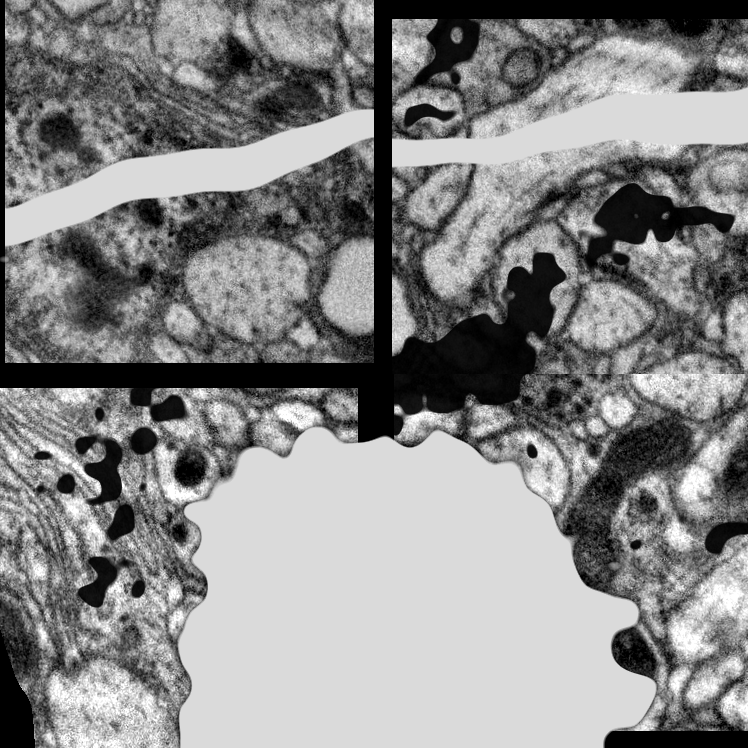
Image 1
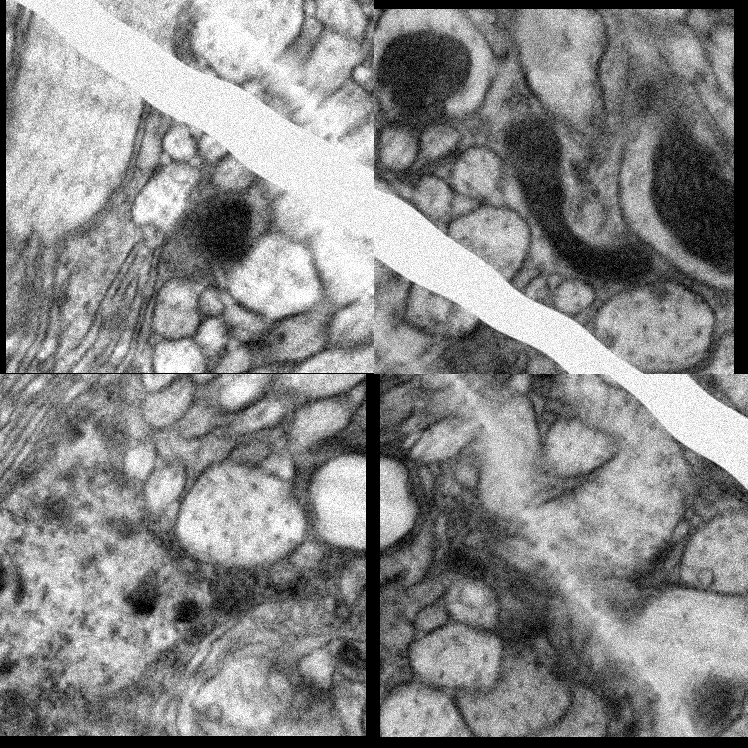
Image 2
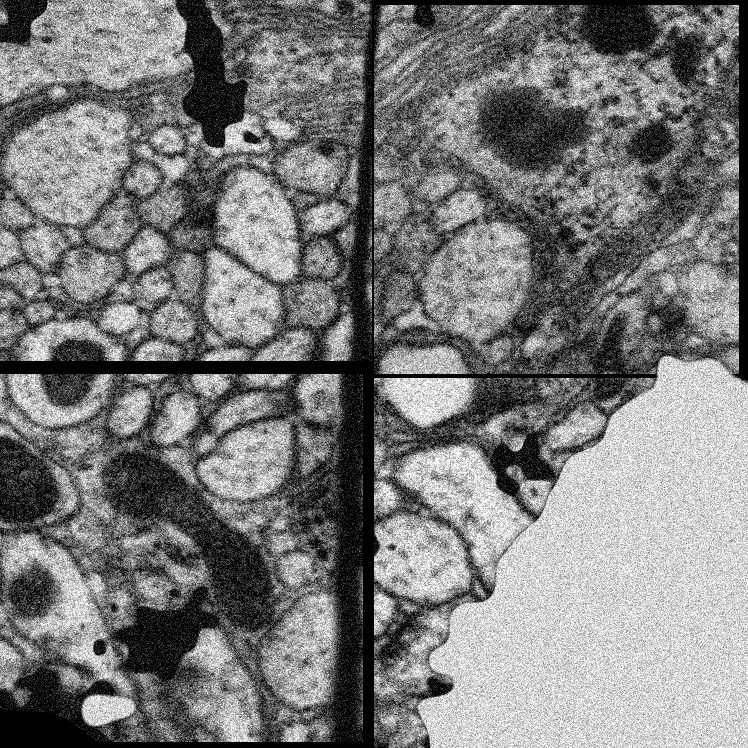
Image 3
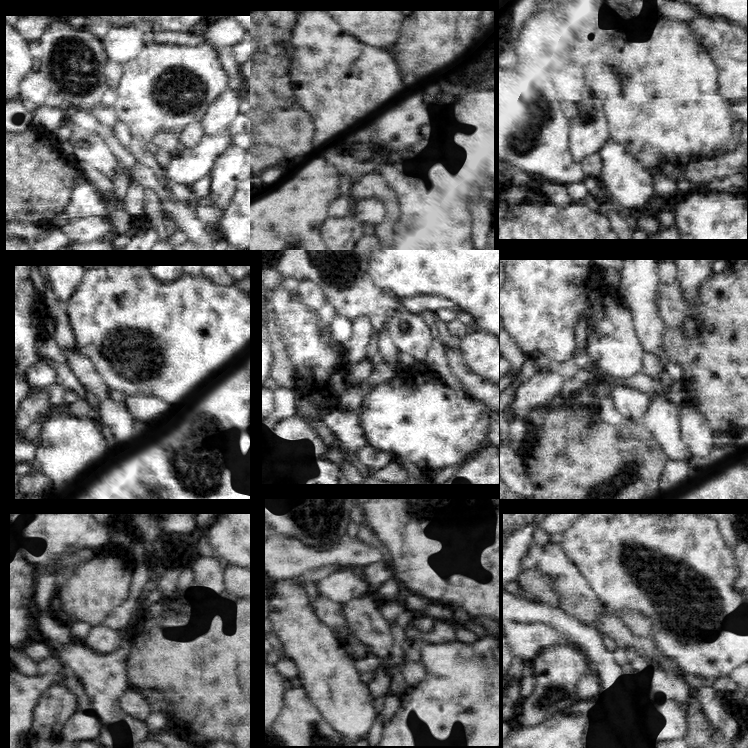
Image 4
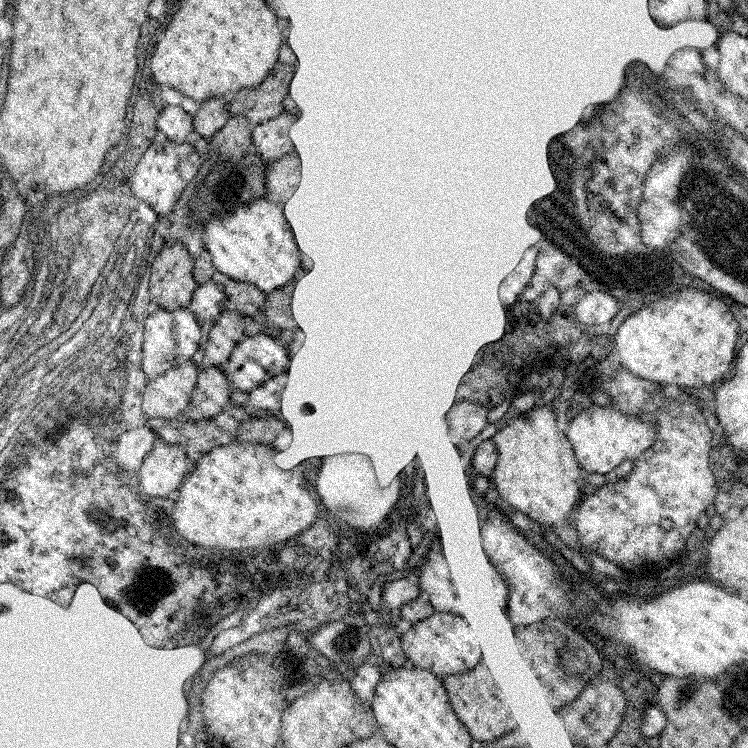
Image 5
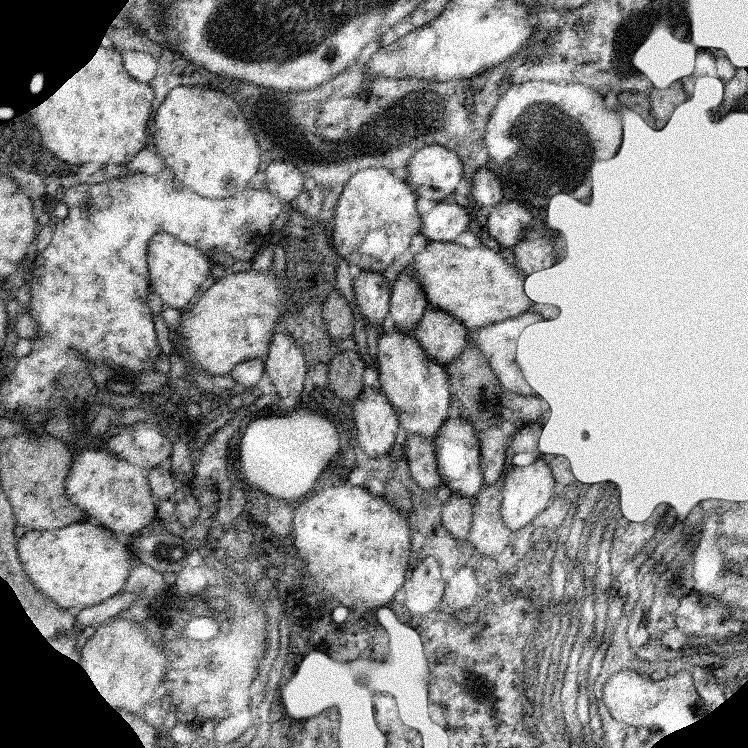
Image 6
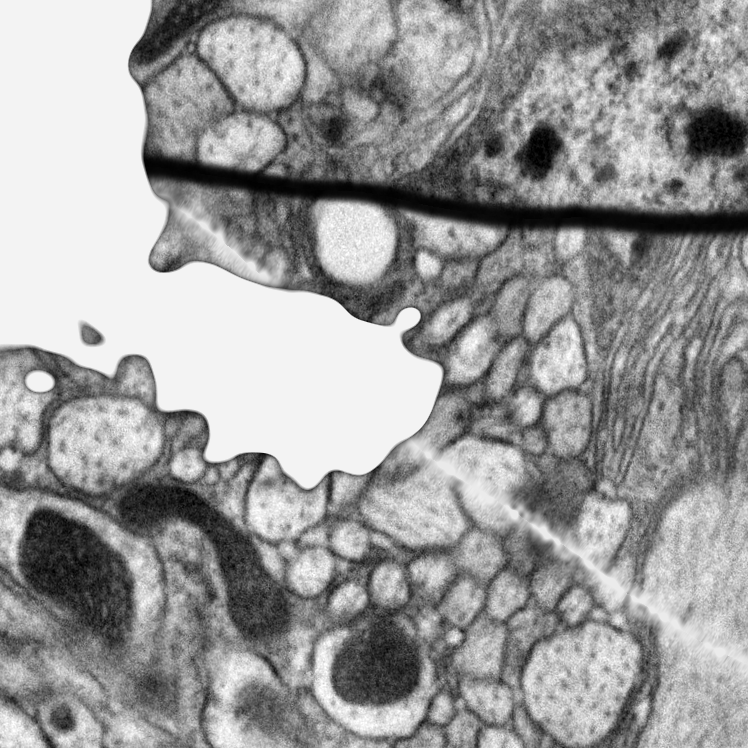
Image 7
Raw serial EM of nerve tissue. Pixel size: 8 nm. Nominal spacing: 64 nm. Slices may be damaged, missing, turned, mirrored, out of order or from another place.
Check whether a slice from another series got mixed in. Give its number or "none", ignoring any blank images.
4

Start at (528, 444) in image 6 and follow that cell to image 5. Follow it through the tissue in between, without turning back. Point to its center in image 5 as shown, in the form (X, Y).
(211, 298)

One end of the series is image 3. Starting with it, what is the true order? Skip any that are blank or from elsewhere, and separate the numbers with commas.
3, 1, 5, 7, 2, 6

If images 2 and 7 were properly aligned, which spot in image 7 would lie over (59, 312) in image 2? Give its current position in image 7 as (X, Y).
(686, 392)

